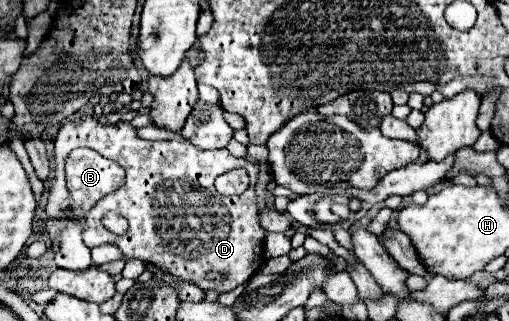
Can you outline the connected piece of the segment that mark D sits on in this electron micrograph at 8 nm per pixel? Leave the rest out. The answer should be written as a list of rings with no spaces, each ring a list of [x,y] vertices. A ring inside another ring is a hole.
[[[83,116],[81,120],[71,120],[61,126],[61,130],[55,138],[55,160],[53,162],[55,162],[55,180],[51,182],[51,190],[47,194],[45,212],[49,218],[57,218],[57,220],[83,220],[83,242],[89,248],[95,248],[95,246],[101,246],[107,242],[117,244],[125,256],[151,262],[153,266],[157,266],[163,272],[169,272],[185,282],[191,282],[191,284],[199,286],[201,290],[215,290],[217,294],[235,290],[239,284],[247,282],[263,266],[261,244],[263,244],[265,232],[257,222],[257,198],[255,198],[255,184],[257,184],[259,166],[247,158],[233,158],[229,154],[229,150],[199,150],[189,142],[141,140],[141,138],[137,138],[135,128],[129,122],[111,126],[111,124],[101,124],[93,116]],[[79,146],[97,150],[101,156],[119,162],[127,170],[127,182],[117,192],[111,192],[105,198],[101,198],[83,218],[75,216],[71,212],[71,196],[69,196],[69,190],[65,184],[65,160],[71,154],[71,150],[75,150]],[[233,168],[245,168],[251,178],[251,184],[241,196],[221,196],[215,190],[213,182],[217,176],[221,176],[223,172],[229,172]],[[109,210],[117,212],[129,220],[129,230],[125,236],[117,238],[101,224],[101,216]],[[209,270],[225,272],[227,280],[223,280],[223,282],[207,280],[205,274]]]

